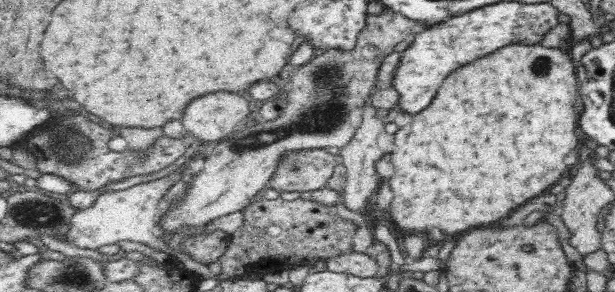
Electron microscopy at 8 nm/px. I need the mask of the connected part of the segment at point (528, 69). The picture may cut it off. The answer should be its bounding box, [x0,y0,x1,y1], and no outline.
[386,44,580,239]

